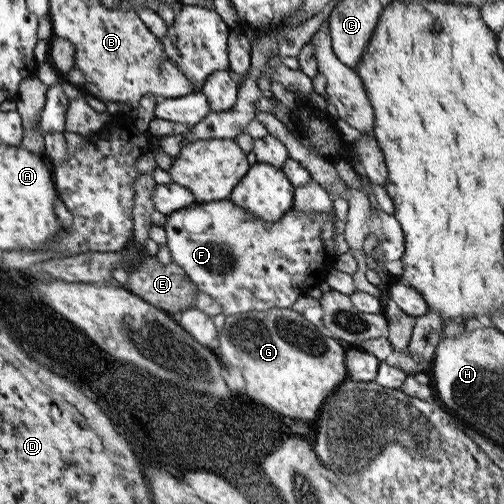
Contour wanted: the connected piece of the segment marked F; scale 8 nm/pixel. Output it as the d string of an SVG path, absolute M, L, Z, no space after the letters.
M228 198L207 203L194 202L172 212L167 215L163 228L173 262L184 269L198 290L218 300L224 307L224 314L230 316L248 311L292 307L298 296L307 293L312 285L326 280L337 258L335 222L336 215L303 213L293 206L280 217L280 222L270 224L247 213L245 208Z

